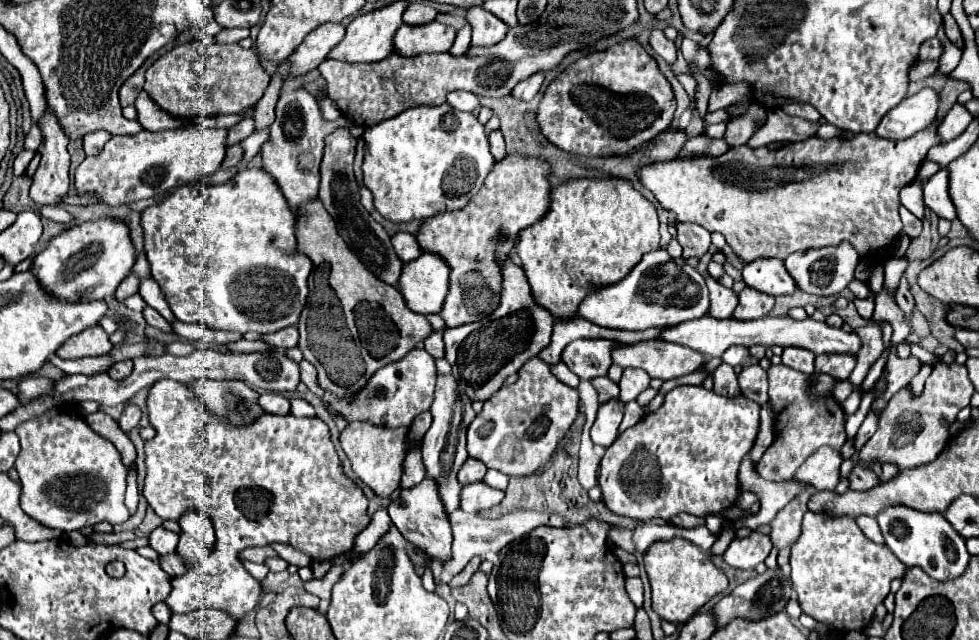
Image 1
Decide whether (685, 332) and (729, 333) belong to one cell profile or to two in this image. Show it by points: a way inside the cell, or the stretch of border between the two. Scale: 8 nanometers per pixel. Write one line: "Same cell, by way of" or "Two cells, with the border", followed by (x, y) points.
Same cell, by way of (707, 327)

